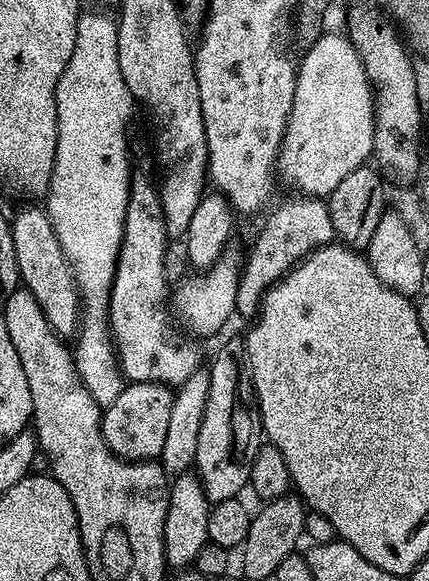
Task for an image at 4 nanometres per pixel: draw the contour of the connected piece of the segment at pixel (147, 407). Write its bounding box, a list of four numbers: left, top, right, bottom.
[101,381,174,461]

